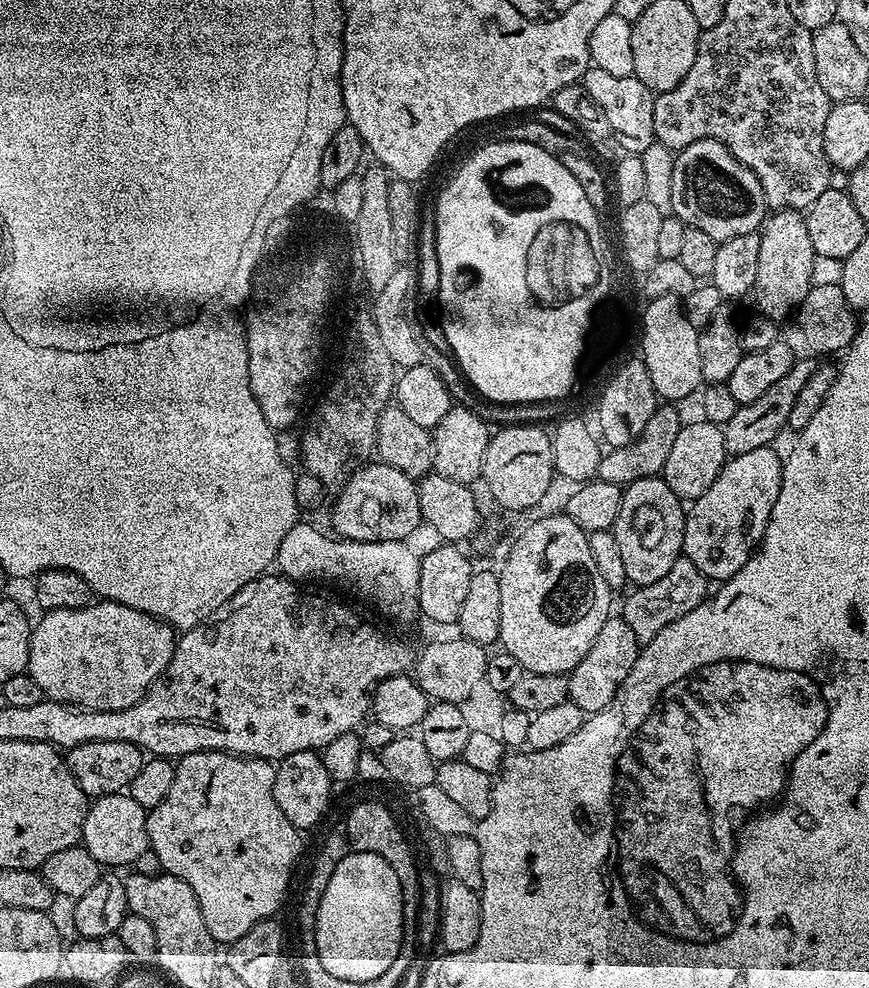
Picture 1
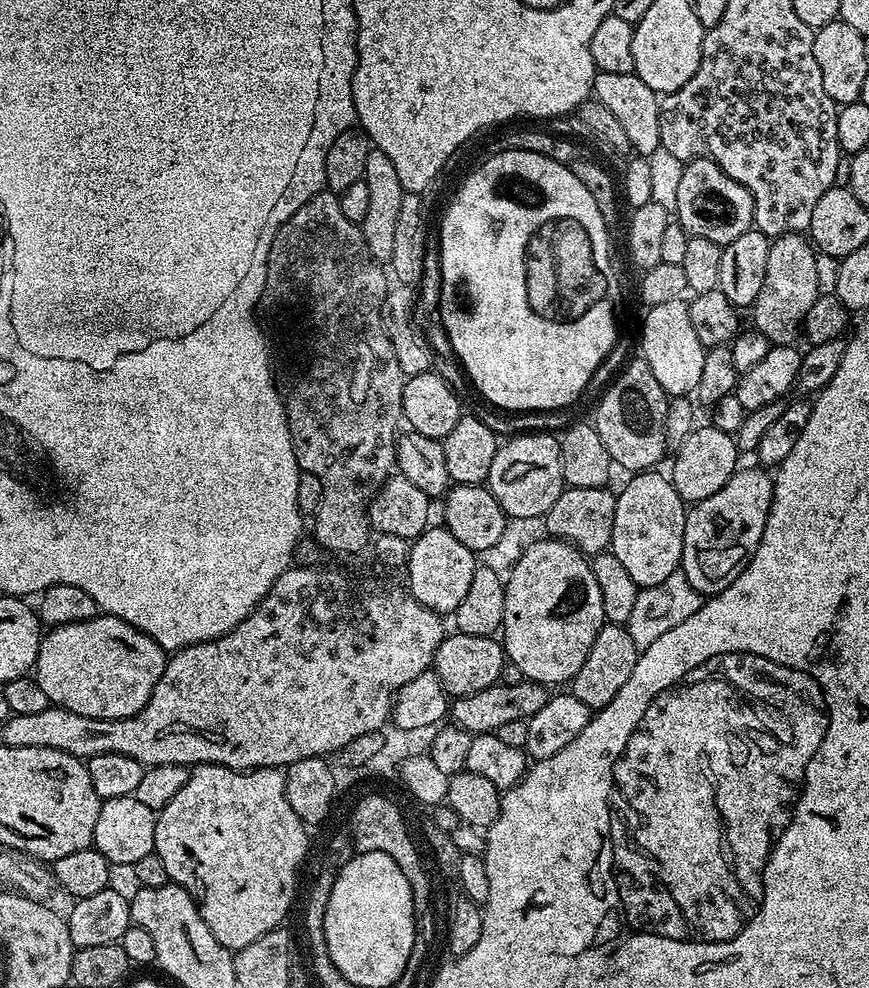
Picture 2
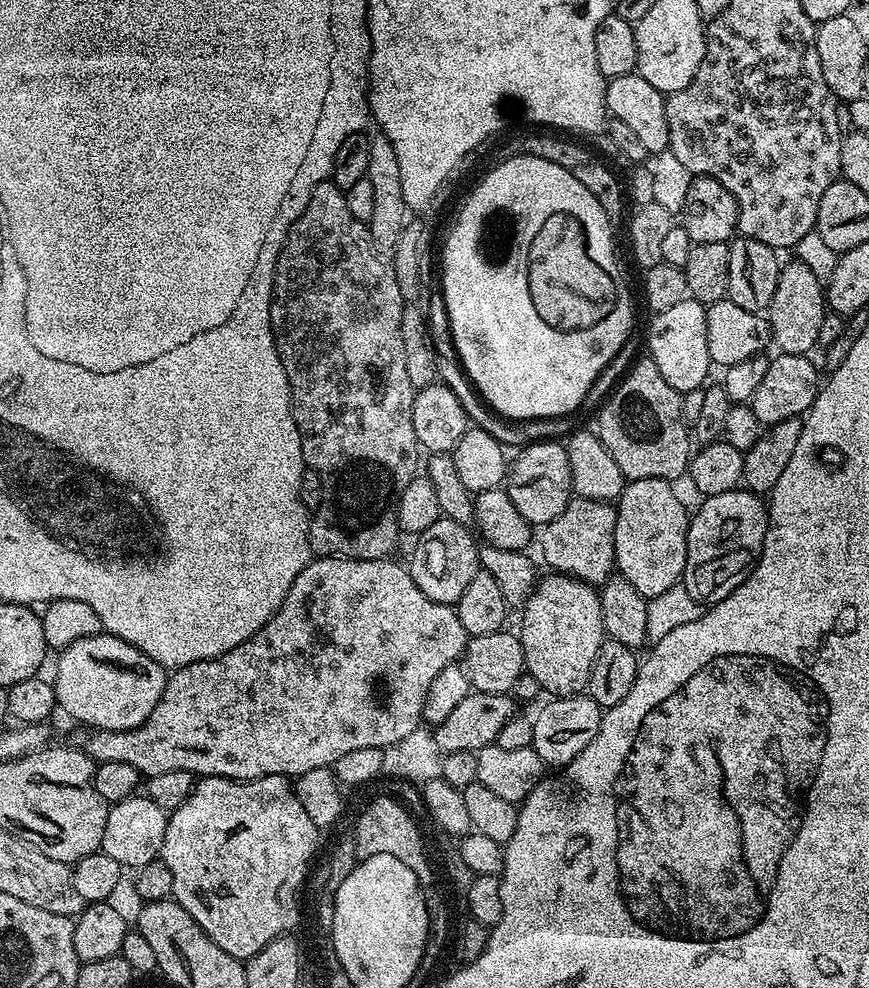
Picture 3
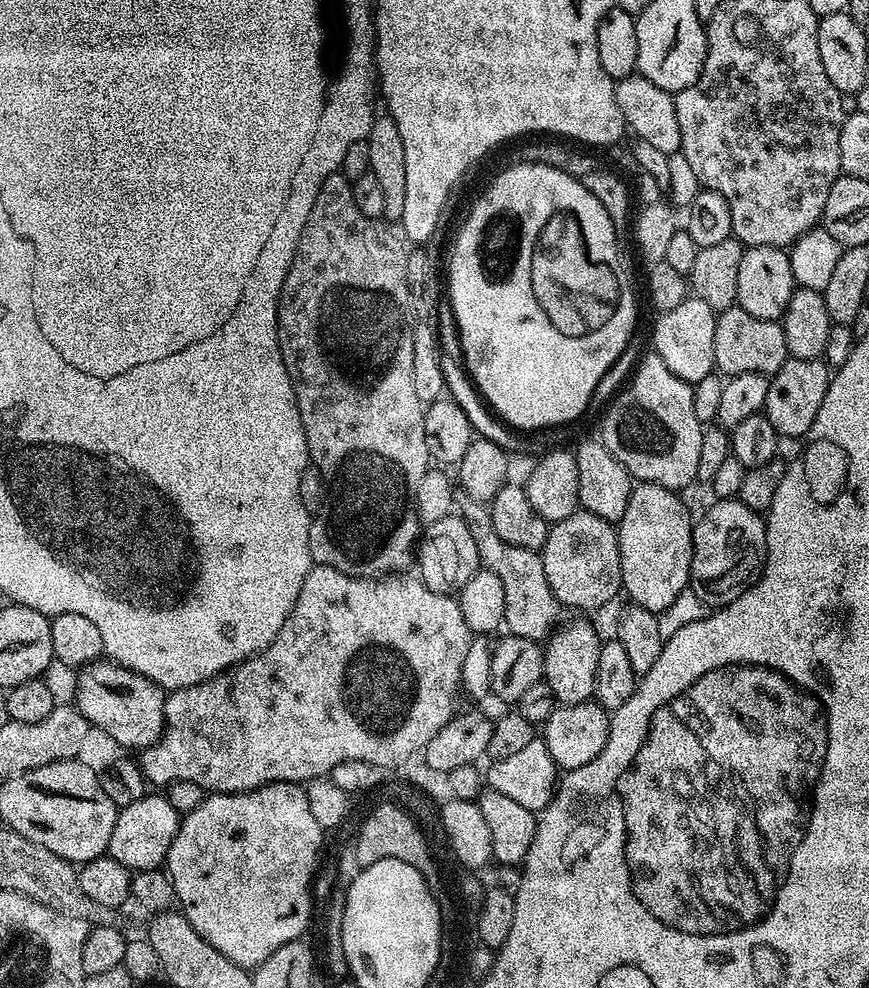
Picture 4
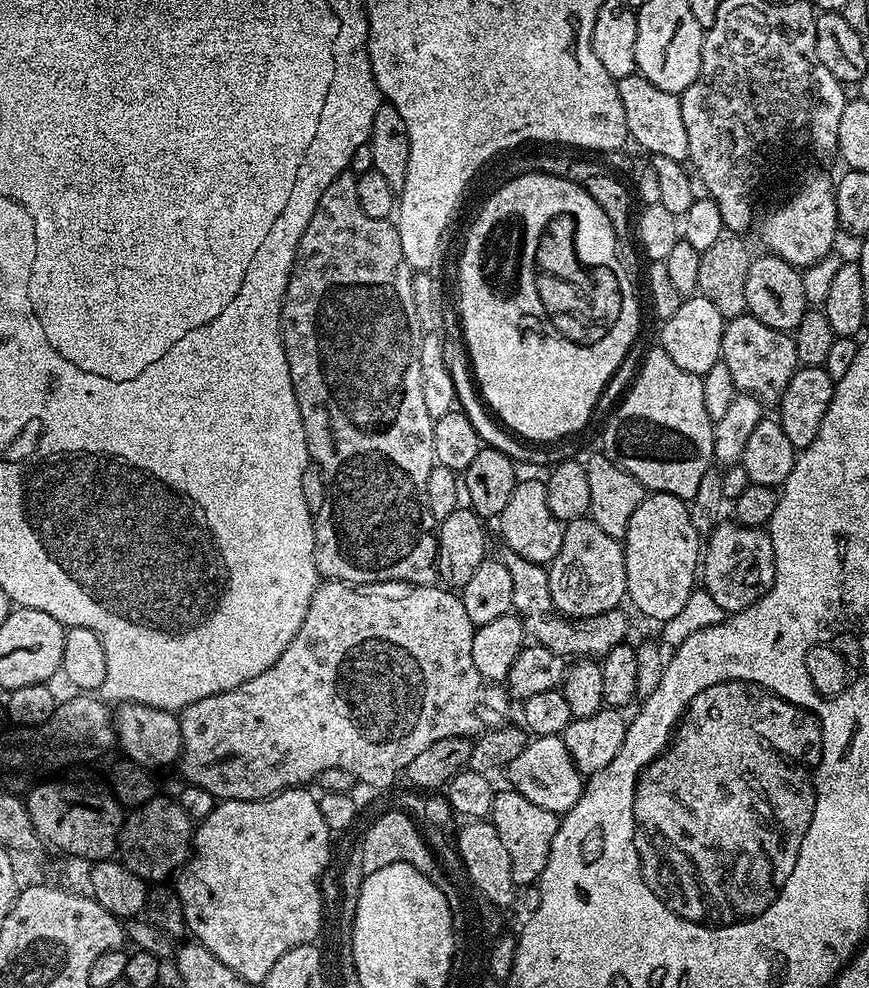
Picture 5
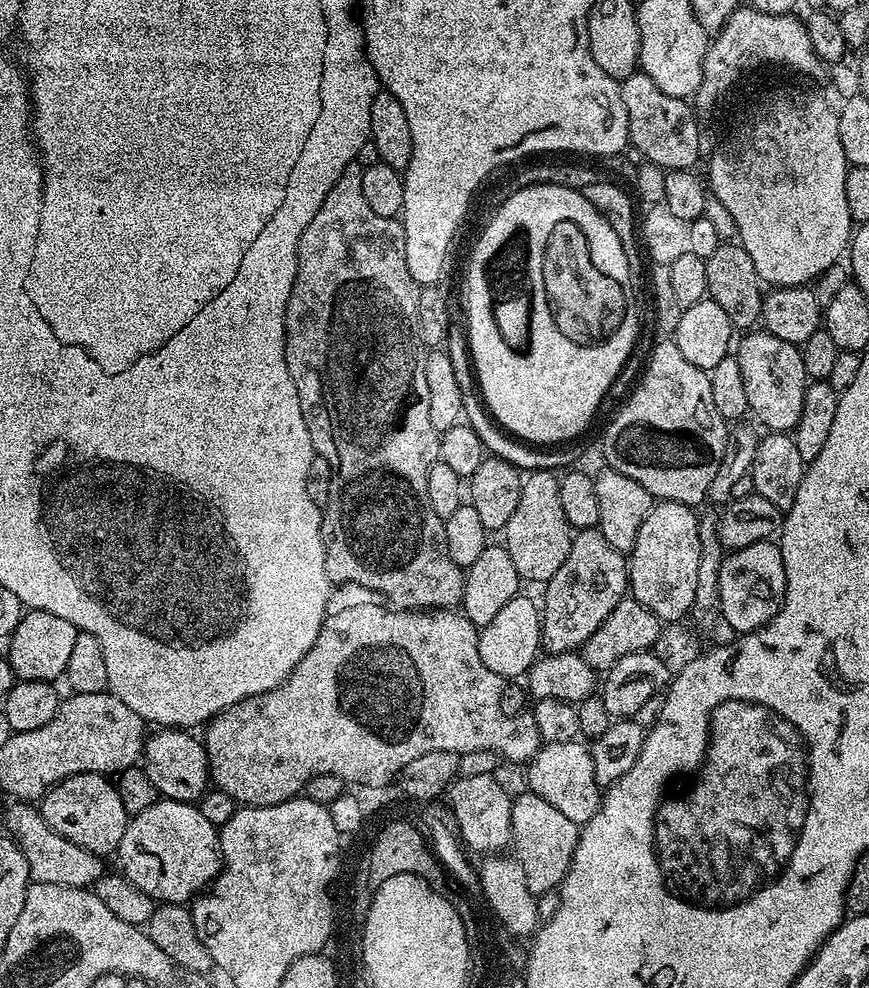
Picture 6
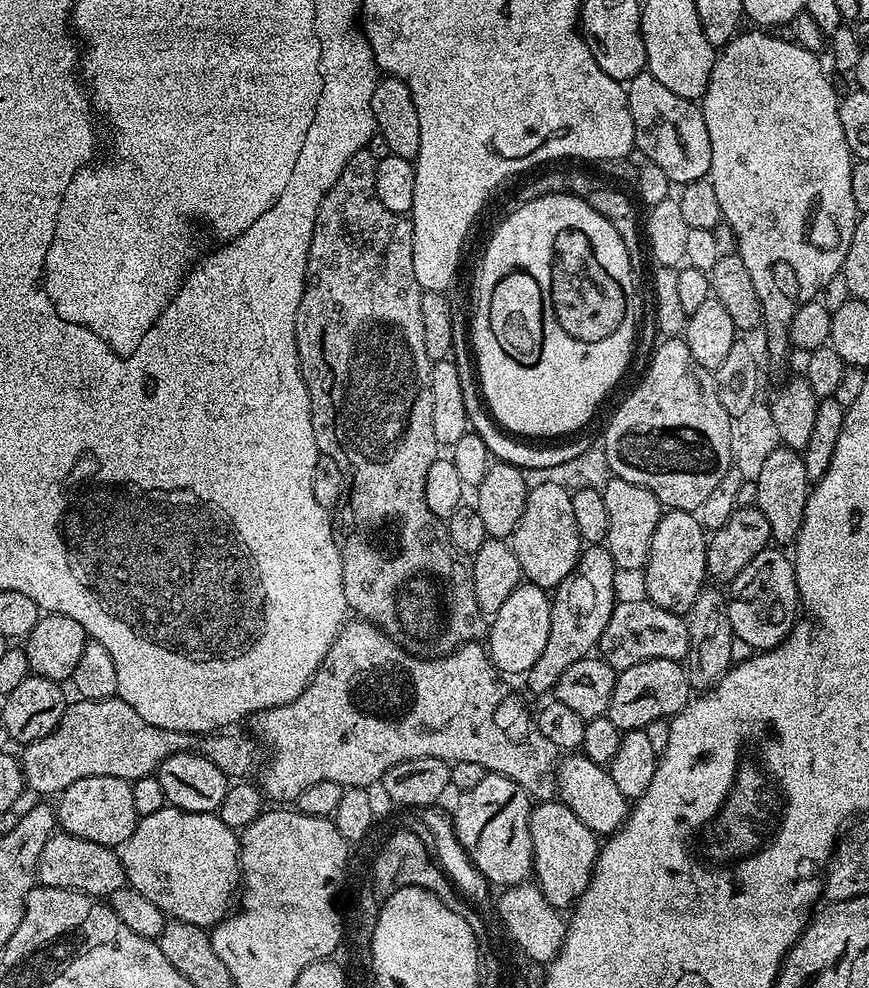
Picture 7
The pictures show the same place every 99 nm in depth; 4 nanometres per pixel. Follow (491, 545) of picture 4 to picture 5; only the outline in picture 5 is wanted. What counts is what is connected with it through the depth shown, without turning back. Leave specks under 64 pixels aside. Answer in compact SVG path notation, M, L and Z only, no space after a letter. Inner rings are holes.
M507 550L501 551L498 559L506 566L513 579L513 611L519 616L524 633L531 641L565 658L598 660L627 639L628 618L623 609L612 608L608 612L579 617L574 621L561 615L554 606L550 596L548 572L543 565L530 562L529 559L522 558L522 554Z

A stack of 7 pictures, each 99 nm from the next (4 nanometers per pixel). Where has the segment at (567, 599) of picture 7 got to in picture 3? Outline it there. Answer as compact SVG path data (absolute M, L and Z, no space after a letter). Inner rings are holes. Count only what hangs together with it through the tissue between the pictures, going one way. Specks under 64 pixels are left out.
M573 498L566 510L554 518L554 522L543 525L538 532L540 552L553 573L573 576L593 586L604 584L613 575L616 566L614 554L614 526L616 509L607 500Z

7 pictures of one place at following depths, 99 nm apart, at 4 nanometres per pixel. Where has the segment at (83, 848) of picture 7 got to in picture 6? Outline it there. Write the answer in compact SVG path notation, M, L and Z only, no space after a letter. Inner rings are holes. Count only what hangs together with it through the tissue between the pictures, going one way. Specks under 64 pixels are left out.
M12 802L8 808L8 813L4 816L4 824L8 827L5 828L7 835L11 836L22 850L28 863L28 875L35 883L91 889L98 877L105 875L105 861L90 850L82 850L82 846L74 846L74 842L70 842L70 838L62 838L62 834L58 834L41 818L39 807L28 802Z

